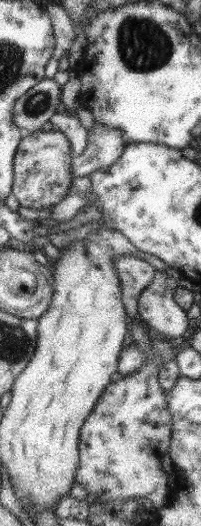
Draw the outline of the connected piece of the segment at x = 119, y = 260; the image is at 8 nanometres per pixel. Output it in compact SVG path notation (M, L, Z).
M117 255L113 261L121 289L121 302L127 313L128 322L137 316L136 298L154 277L156 266L130 255Z

